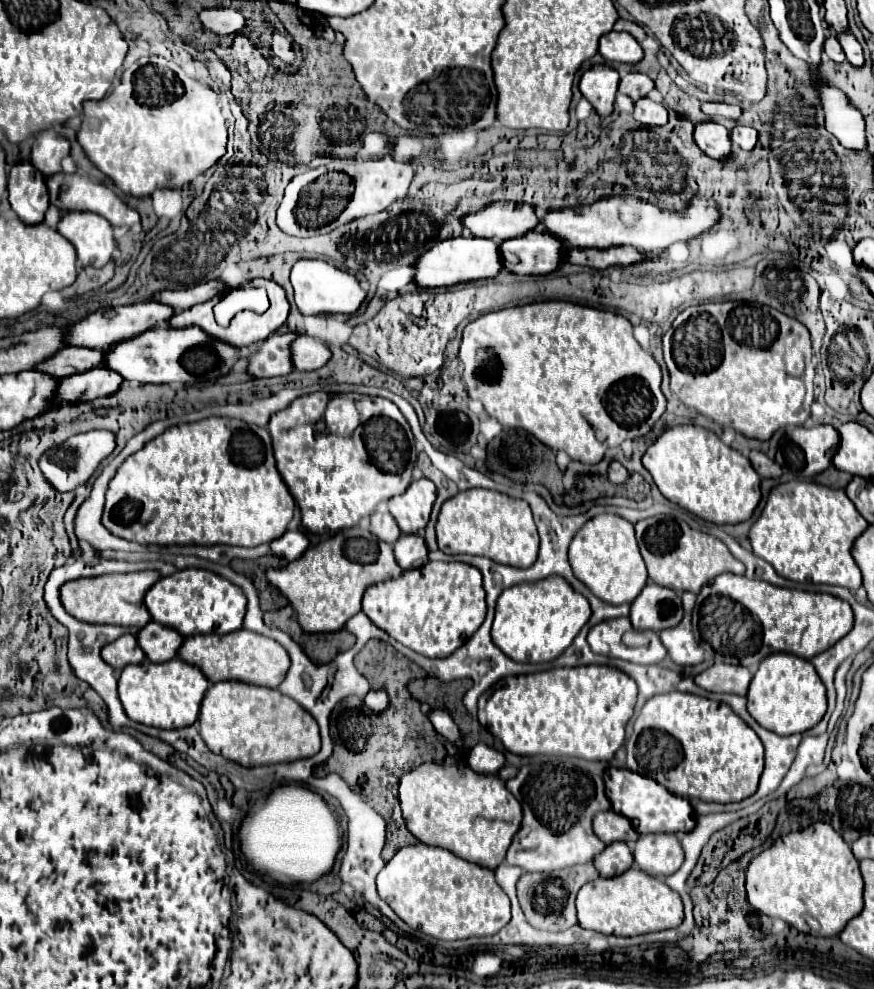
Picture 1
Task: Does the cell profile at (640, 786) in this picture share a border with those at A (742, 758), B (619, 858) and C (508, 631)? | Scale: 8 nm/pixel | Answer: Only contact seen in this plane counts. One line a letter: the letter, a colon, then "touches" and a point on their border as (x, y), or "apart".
A: touches (660, 784)
B: apart
C: apart

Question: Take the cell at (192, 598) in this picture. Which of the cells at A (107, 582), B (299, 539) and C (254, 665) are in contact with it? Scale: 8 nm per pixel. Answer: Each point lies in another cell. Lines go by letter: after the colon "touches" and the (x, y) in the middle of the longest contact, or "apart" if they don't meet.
A: touches (144, 597)
B: apart
C: touches (213, 633)

